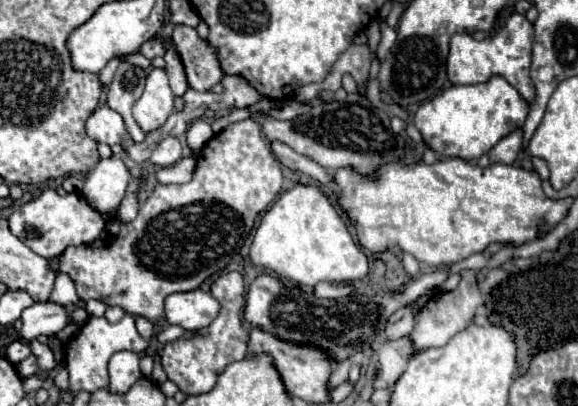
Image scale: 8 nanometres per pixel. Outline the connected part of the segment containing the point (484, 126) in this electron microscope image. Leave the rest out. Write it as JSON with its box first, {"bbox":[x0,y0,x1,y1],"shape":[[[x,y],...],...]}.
{"bbox":[415,75,529,161],"shape":[[[495,75],[487,83],[479,85],[453,85],[441,95],[423,103],[417,109],[415,127],[421,131],[427,147],[437,151],[441,157],[461,157],[471,161],[487,153],[513,129],[523,127],[527,113],[529,105],[521,99],[517,89],[503,77]]]}

